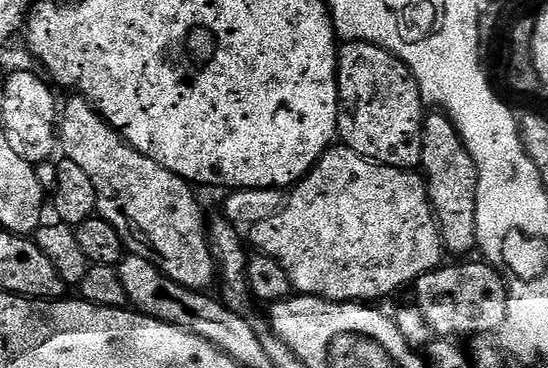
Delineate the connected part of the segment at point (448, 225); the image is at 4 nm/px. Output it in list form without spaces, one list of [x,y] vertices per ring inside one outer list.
[[[432,111],[425,116],[422,127],[422,159],[418,169],[428,189],[428,202],[432,205],[432,213],[436,217],[445,250],[449,254],[475,250],[478,171],[454,123],[443,111]]]

